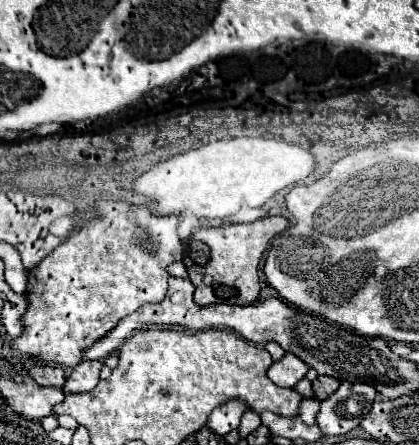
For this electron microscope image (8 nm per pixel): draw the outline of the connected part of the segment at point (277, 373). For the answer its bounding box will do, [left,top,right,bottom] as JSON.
[268,354,308,386]

